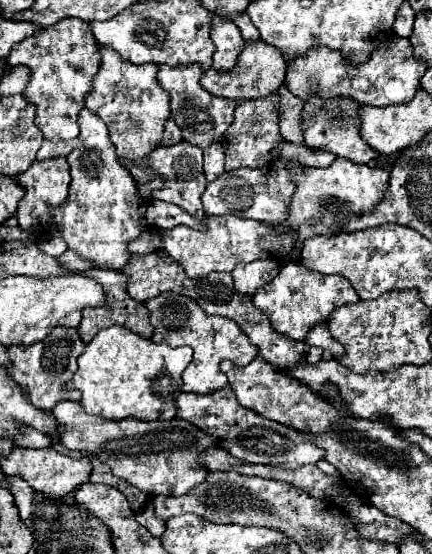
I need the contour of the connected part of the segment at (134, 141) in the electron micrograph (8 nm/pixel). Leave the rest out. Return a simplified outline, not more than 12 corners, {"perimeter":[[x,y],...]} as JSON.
{"perimeter":[[99,45],[85,107],[119,159],[139,163],[163,135],[159,67]]}

